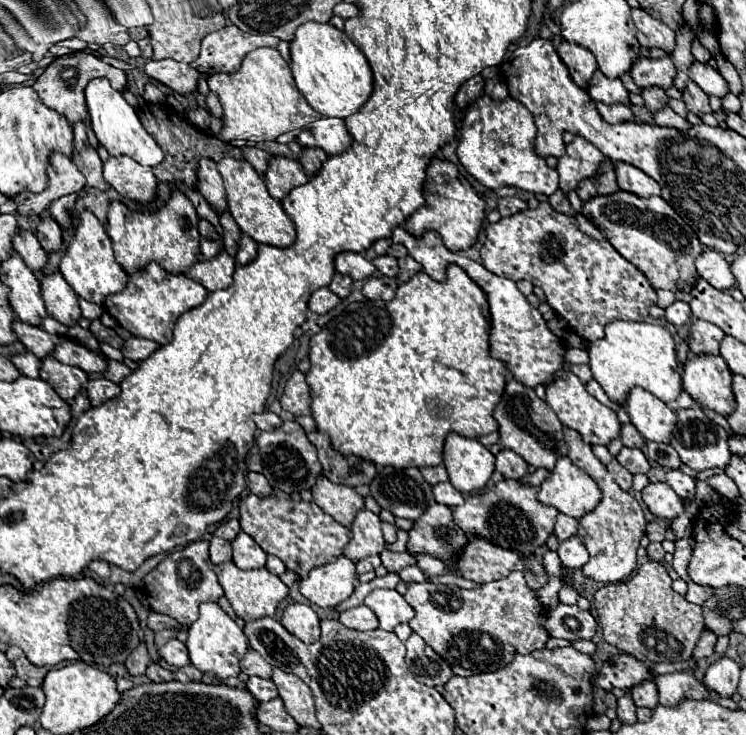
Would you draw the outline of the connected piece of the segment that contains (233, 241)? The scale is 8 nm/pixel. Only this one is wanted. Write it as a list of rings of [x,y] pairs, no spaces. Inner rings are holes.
[[[227,210],[217,212],[217,216],[219,216],[219,222],[221,222],[221,226],[223,226],[225,250],[227,250],[231,256],[235,256],[235,252],[237,252],[237,242],[239,242],[239,236],[241,236],[241,230],[239,230],[237,222],[233,220],[233,216],[231,216]]]

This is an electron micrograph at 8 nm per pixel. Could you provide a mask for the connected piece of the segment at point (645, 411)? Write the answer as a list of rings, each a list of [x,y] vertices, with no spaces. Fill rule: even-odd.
[[[637,386],[629,390],[625,406],[631,424],[641,432],[643,438],[653,442],[669,440],[671,428],[675,428],[675,412],[669,410],[663,400]]]

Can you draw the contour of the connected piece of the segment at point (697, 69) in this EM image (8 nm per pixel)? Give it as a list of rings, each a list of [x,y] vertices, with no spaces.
[[[693,62],[691,68],[689,68],[689,76],[707,96],[723,98],[729,92],[729,86],[727,86],[725,78],[717,70],[713,70],[709,64]]]

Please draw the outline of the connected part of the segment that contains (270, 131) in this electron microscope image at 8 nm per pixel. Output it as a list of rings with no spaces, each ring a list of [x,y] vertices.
[[[257,48],[245,56],[237,72],[213,74],[207,82],[211,92],[219,96],[223,106],[223,128],[215,135],[223,142],[231,142],[237,138],[247,142],[275,140],[279,134],[305,128],[319,118],[319,114],[307,106],[307,102],[295,88],[289,64],[281,58],[277,48]]]

